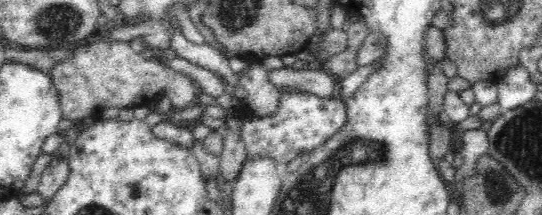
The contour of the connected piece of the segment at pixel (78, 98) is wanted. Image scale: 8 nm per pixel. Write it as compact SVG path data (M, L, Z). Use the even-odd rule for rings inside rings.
M99 40L89 46L79 44L69 58L60 60L47 72L58 89L62 118L67 120L95 118L100 111L113 106L121 109L148 105L158 95L167 96L175 108L199 104L199 85L193 79L166 64L146 60L131 49L129 42Z

